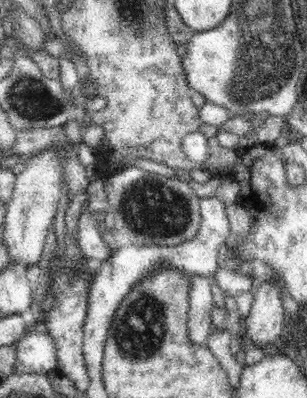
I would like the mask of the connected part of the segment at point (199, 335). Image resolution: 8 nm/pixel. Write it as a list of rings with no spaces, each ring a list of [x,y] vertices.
[[[190,275],[189,302],[189,339],[194,346],[203,347],[207,343],[212,324],[213,295],[210,277]]]

